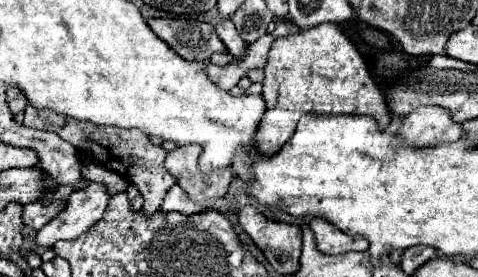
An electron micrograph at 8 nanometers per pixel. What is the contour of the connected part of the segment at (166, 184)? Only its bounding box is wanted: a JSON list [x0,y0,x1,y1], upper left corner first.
[24,105,176,217]

